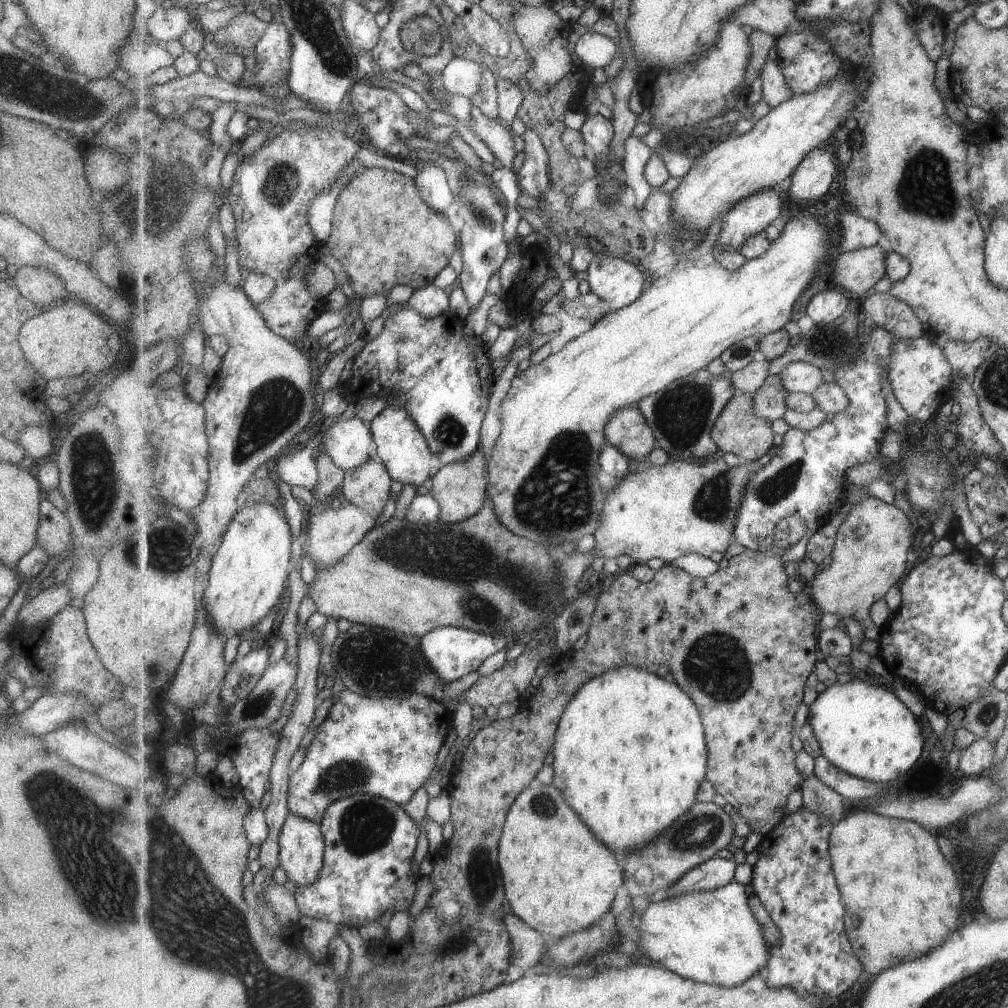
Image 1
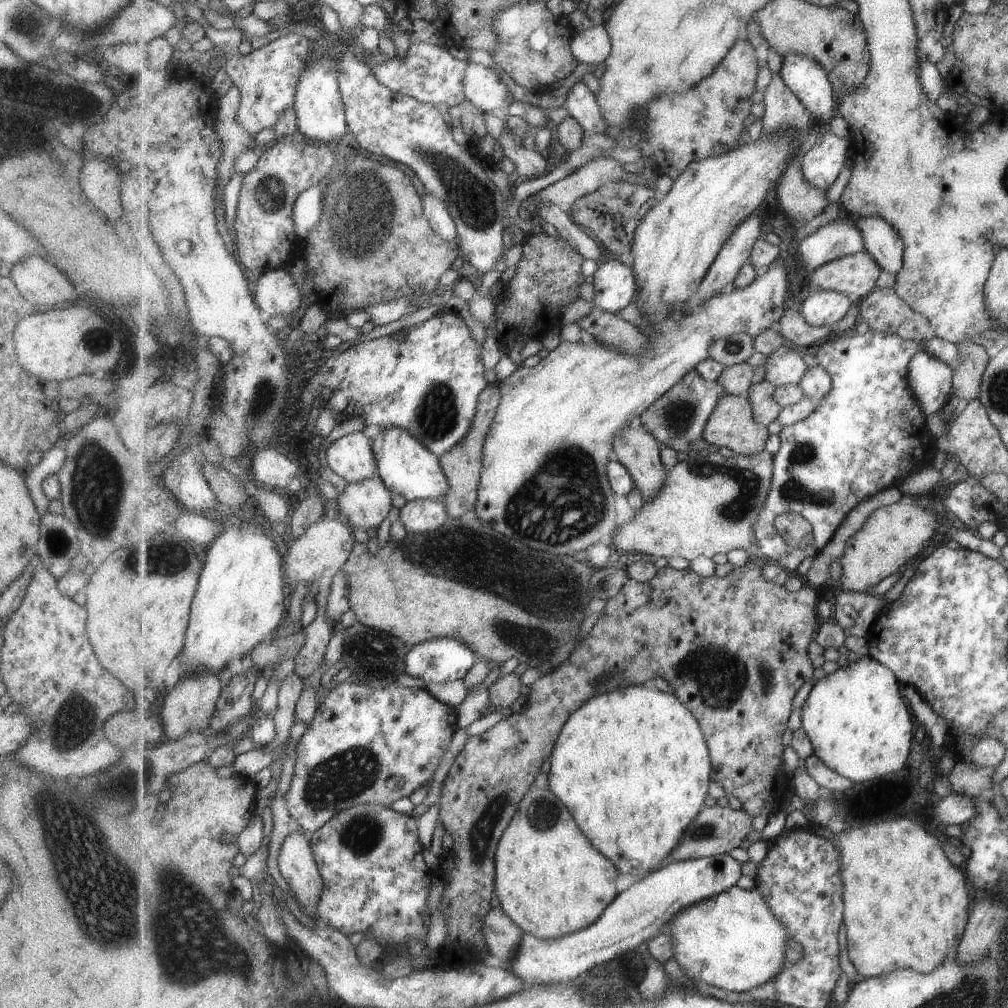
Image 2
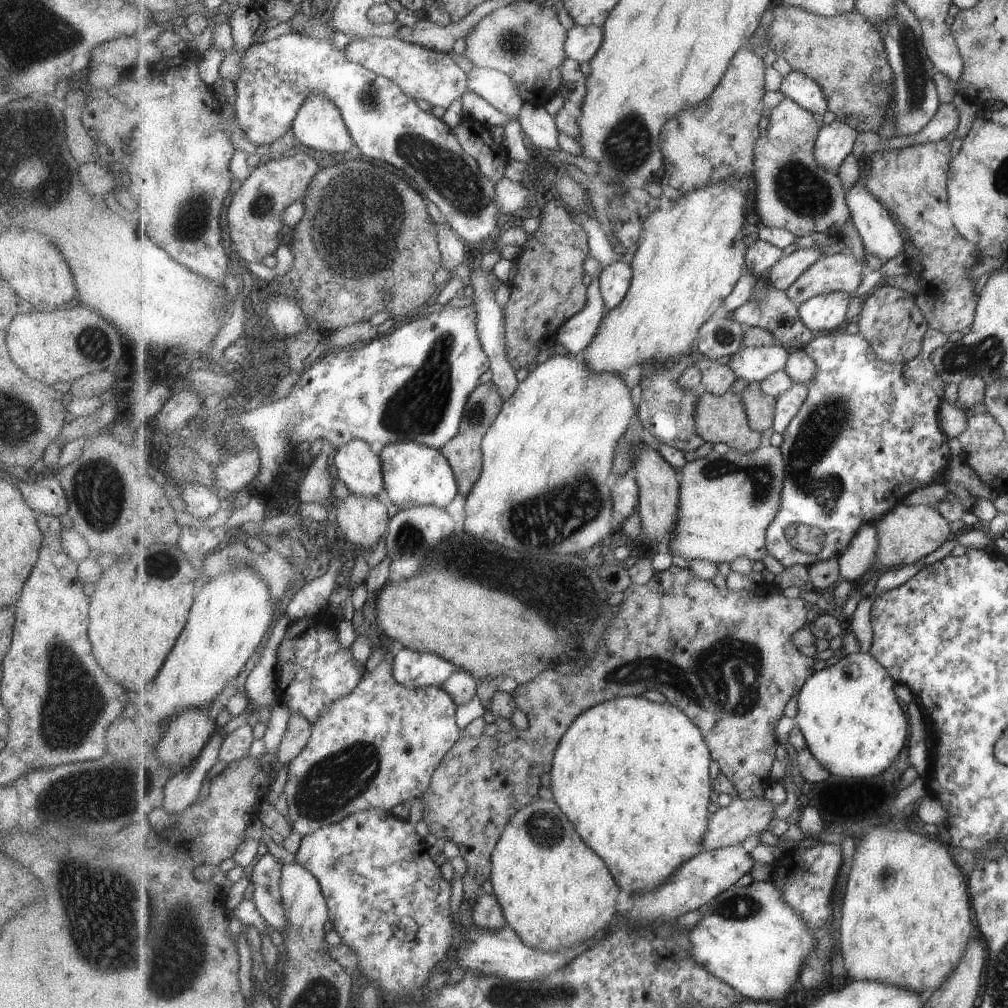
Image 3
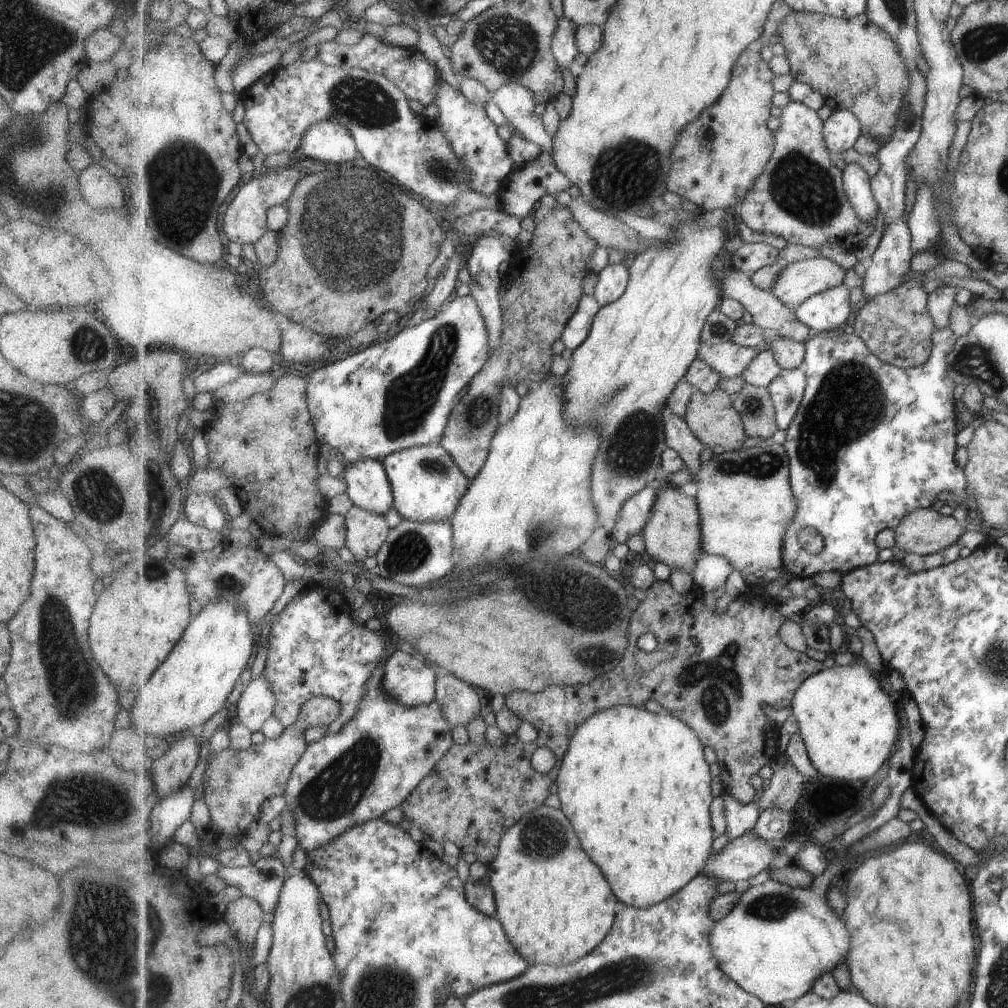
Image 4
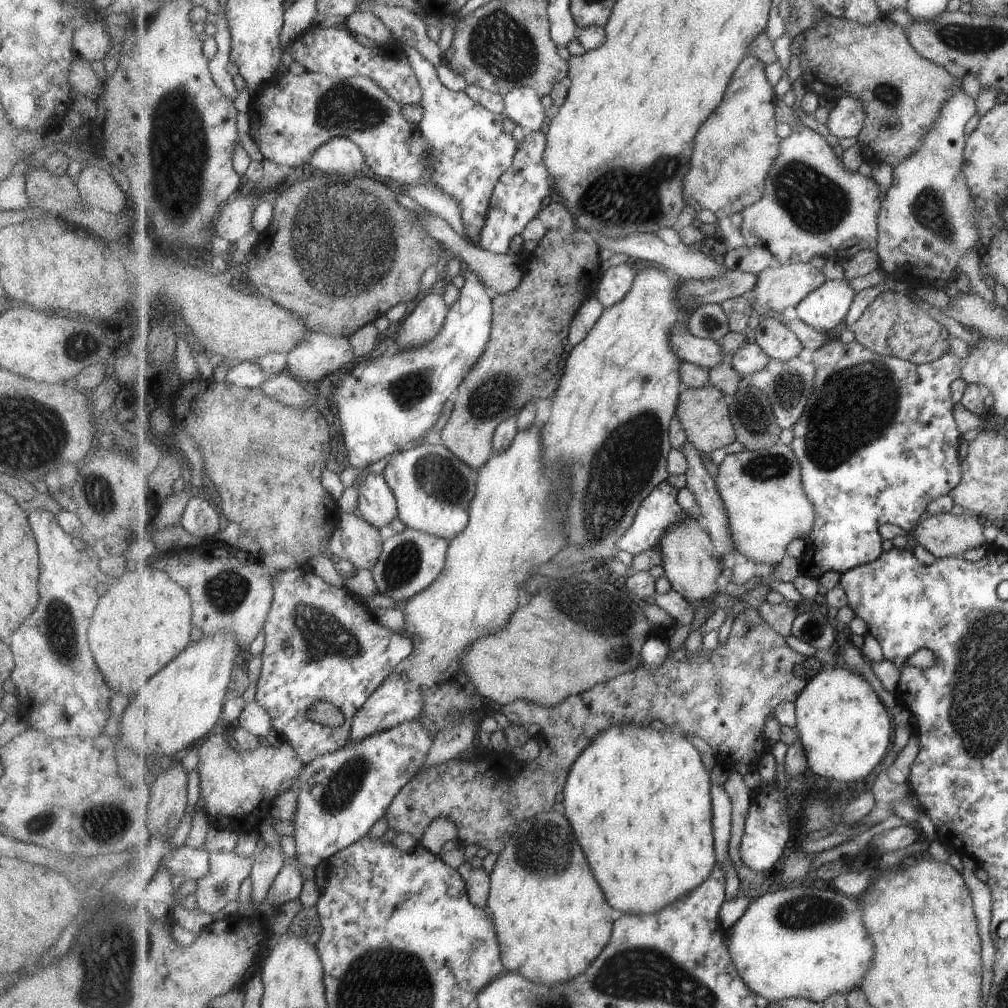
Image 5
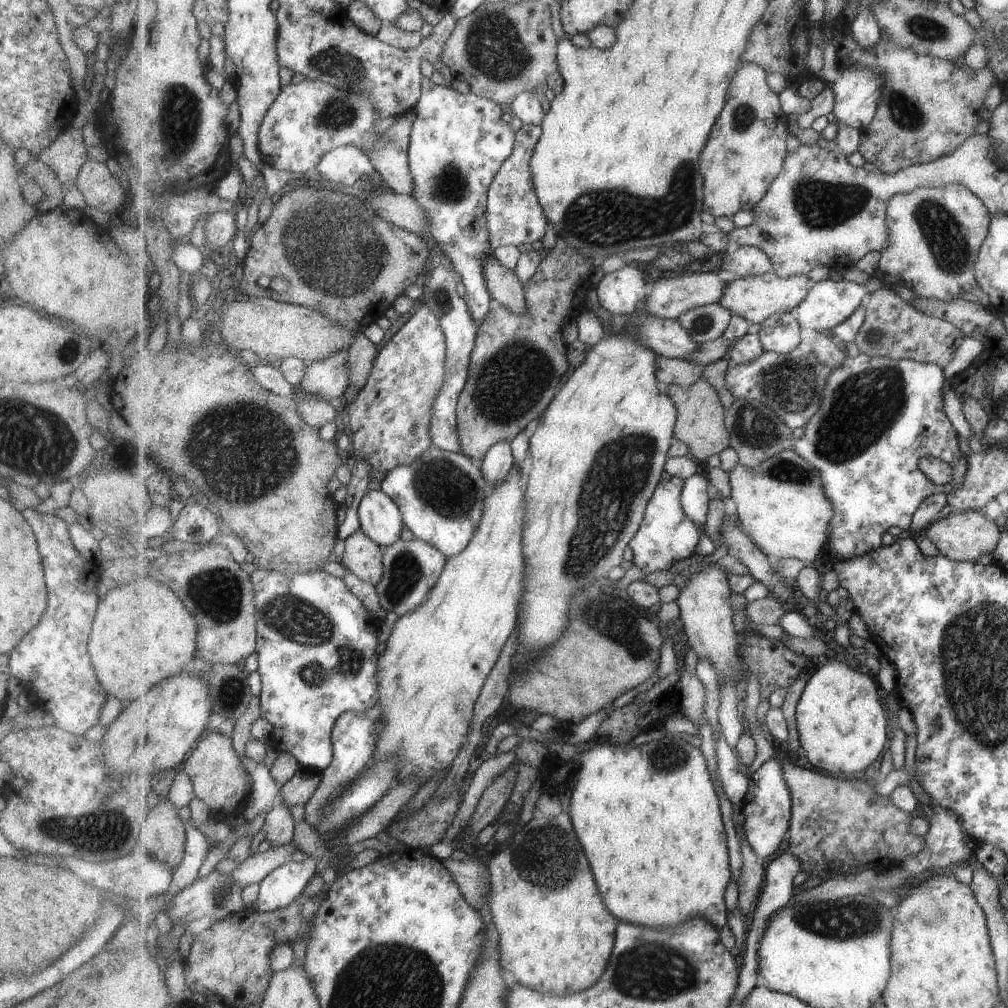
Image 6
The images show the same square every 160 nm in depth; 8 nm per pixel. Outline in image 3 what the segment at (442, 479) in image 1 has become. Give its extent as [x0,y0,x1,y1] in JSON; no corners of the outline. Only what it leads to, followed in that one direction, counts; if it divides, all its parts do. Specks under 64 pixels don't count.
[440,380,504,498]

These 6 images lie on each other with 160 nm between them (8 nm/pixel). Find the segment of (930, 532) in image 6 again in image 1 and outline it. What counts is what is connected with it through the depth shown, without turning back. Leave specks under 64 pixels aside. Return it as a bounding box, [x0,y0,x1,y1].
[812,496,916,642]

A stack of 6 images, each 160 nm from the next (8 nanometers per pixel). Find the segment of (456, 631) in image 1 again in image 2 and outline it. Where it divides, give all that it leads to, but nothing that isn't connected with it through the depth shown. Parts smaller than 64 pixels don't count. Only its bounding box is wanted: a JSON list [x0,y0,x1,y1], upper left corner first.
[405,638,479,684]

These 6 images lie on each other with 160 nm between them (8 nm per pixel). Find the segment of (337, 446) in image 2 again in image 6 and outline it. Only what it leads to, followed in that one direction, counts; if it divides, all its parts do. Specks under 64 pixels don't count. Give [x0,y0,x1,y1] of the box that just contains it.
[359,489,406,550]

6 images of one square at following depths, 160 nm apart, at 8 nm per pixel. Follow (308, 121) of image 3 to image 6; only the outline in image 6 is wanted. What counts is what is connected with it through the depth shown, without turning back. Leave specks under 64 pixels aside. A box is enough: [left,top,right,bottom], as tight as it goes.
[316,145,376,192]

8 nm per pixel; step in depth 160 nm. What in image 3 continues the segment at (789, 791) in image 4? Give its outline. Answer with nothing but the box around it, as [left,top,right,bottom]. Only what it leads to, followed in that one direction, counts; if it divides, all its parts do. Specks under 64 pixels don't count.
[701,797,775,852]

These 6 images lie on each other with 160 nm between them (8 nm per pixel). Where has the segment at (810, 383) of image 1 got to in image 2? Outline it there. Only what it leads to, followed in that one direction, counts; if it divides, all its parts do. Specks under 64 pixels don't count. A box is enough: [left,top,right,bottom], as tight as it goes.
[763,346,808,387]

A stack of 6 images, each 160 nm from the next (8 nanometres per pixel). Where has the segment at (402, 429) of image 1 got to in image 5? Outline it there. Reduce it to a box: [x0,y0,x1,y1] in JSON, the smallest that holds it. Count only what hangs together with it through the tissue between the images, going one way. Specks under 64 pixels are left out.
[383,443,480,541]

